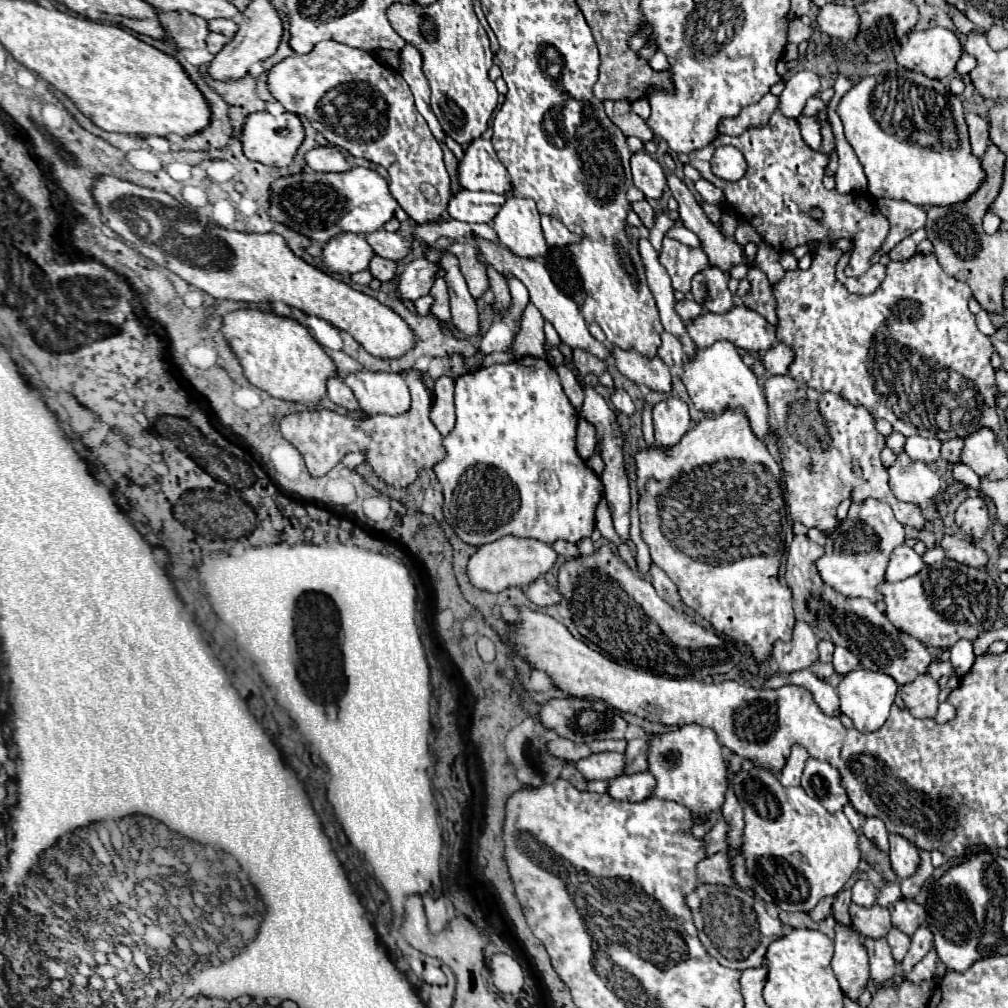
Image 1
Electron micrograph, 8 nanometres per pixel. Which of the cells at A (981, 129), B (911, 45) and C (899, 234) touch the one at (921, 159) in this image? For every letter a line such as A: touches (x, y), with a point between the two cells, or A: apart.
A: touches (969, 138)
B: touches (920, 73)
C: touches (900, 199)

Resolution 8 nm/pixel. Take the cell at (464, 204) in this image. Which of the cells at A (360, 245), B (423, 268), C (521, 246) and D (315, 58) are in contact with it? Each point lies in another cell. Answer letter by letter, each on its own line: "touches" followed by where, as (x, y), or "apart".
A: apart
B: apart
C: touches (499, 209)
D: touches (447, 202)

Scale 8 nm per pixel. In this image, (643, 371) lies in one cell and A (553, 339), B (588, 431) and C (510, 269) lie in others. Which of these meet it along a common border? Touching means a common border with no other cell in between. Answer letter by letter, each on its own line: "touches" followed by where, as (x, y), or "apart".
A: apart
B: apart
C: touches (608, 350)

